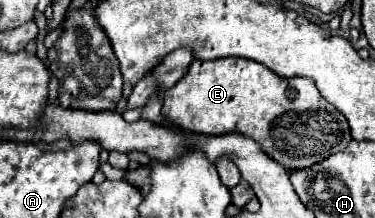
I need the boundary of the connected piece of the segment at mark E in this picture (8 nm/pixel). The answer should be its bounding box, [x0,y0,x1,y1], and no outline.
[162,58,352,172]

